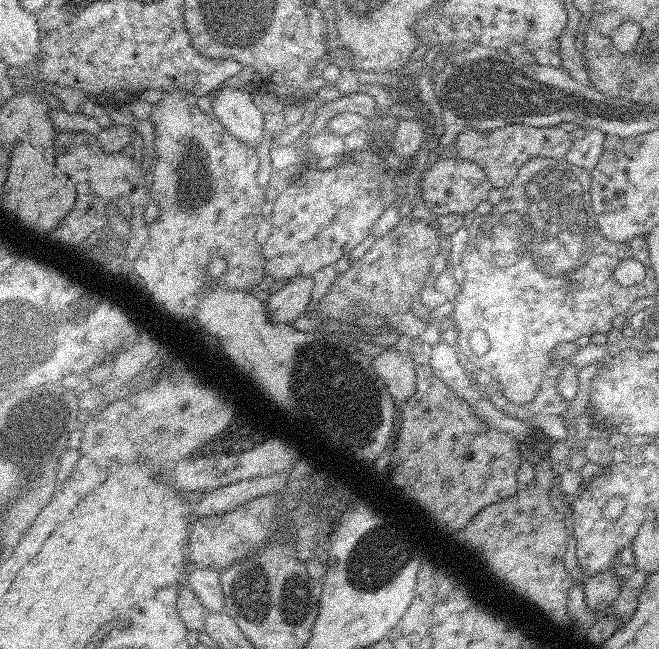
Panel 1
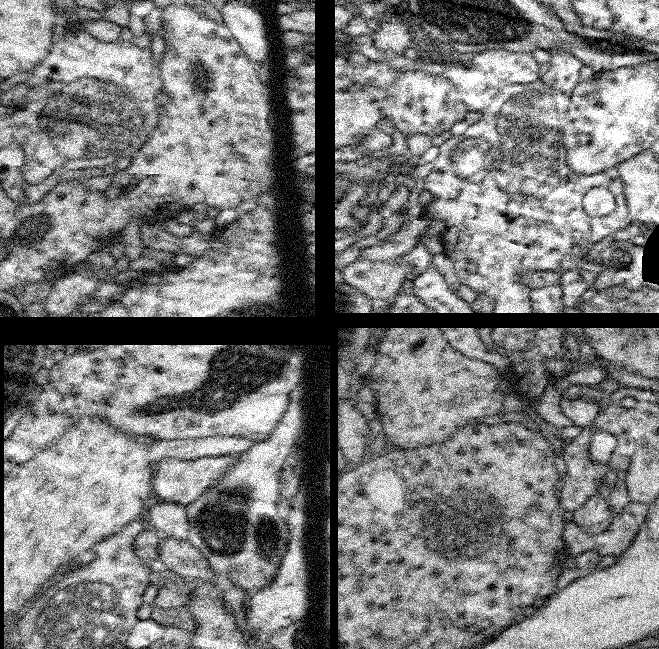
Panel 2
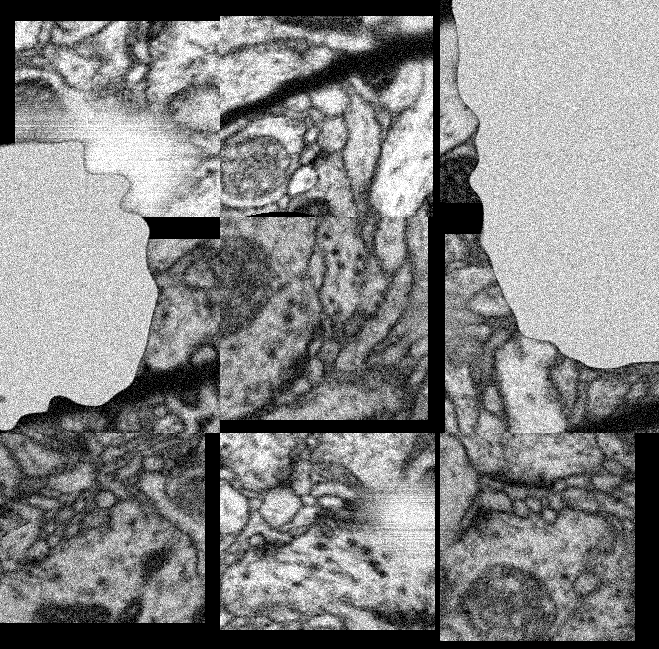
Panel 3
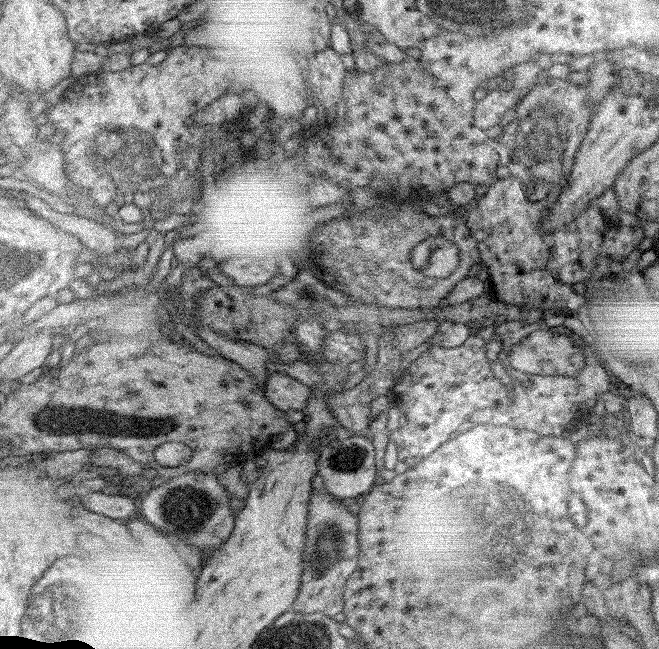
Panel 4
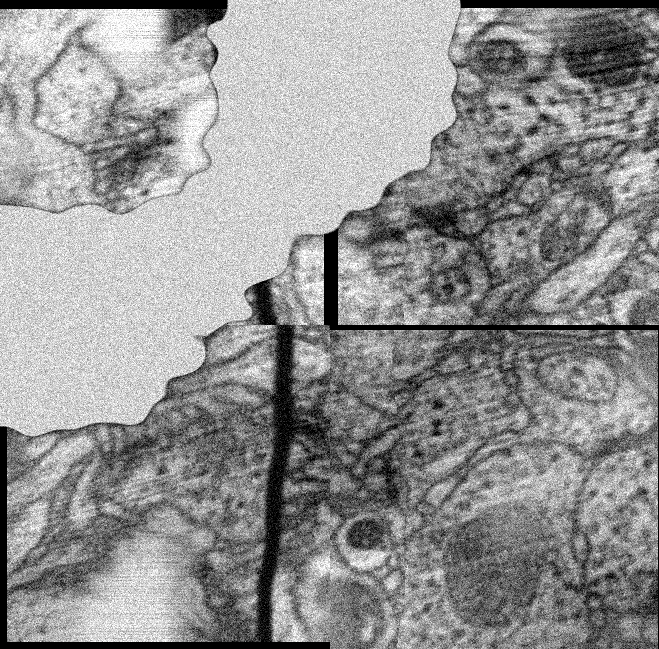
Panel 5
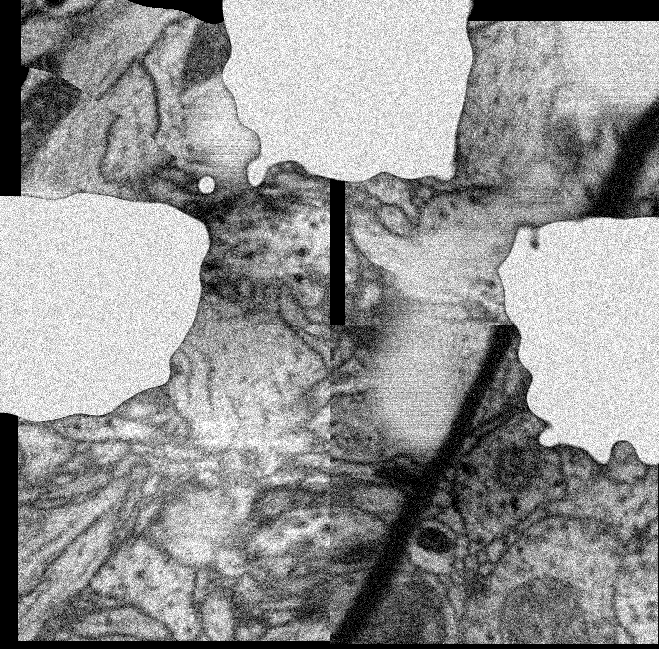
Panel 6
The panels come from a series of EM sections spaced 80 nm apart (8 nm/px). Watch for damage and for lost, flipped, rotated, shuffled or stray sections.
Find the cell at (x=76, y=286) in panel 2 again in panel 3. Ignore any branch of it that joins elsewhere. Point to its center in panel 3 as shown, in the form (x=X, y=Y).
(x=15, y=542)

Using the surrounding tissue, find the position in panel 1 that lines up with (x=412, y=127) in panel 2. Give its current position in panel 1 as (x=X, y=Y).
(x=443, y=207)

